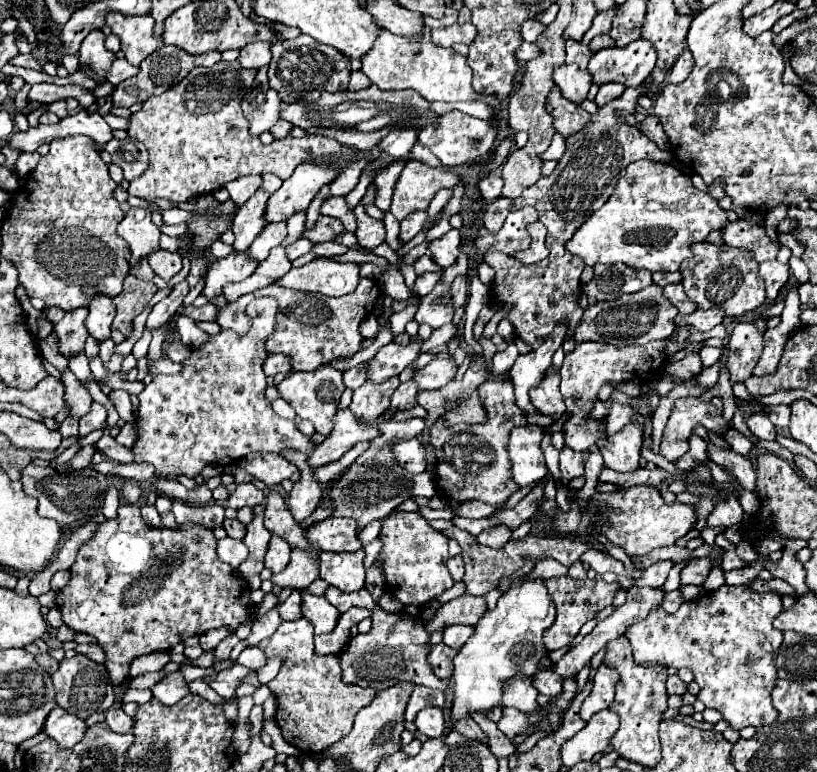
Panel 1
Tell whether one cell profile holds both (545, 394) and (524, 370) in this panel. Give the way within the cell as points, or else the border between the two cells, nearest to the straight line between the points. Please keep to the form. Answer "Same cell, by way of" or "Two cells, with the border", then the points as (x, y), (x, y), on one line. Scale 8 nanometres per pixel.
Two cells, with the border (552, 366), (545, 370), (545, 376), (542, 377), (540, 385), (529, 390), (529, 398), (532, 400), (533, 406), (541, 414), (550, 416), (556, 421)

